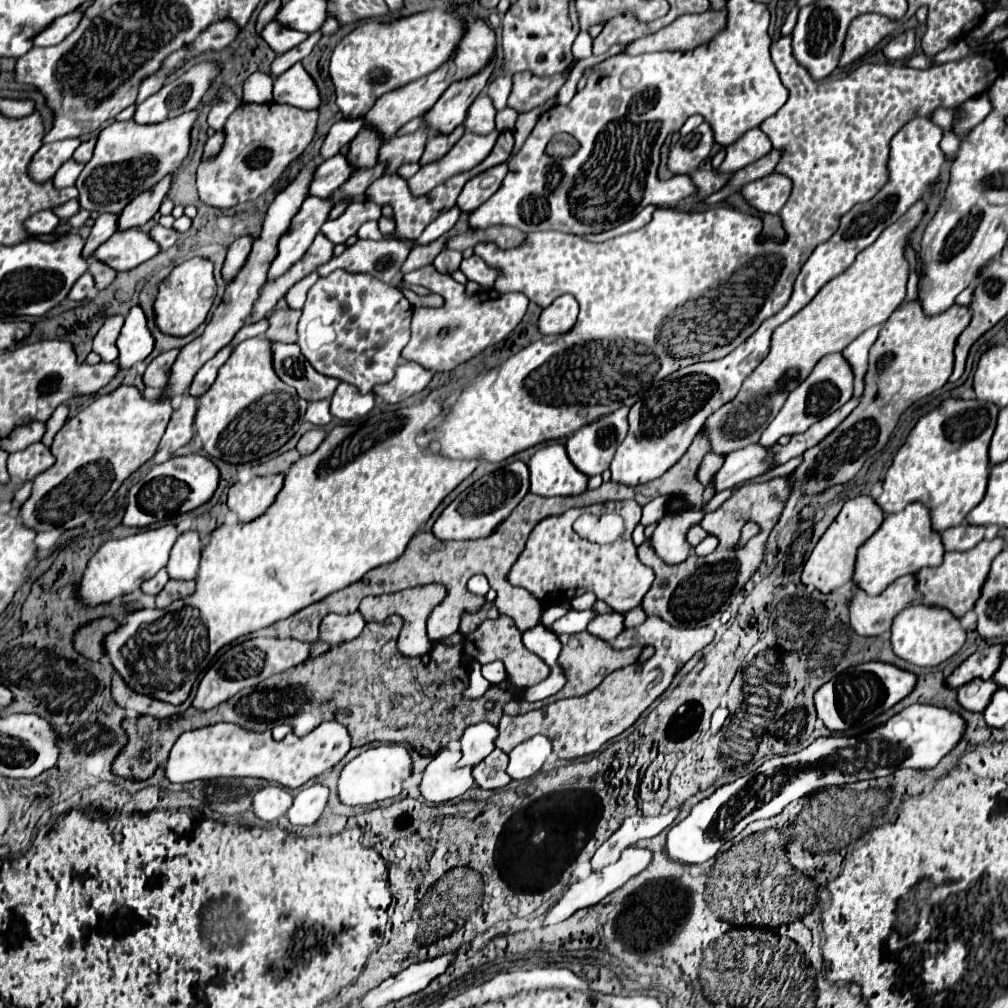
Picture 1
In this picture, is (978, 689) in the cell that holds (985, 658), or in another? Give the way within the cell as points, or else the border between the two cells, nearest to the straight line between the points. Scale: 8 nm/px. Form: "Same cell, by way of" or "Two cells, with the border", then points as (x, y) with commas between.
Two cells, with the border (957, 690), (960, 687), (963, 687), (966, 683), (972, 682), (974, 679), (983, 679), (984, 681), (992, 679)

